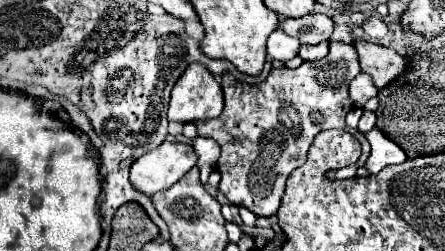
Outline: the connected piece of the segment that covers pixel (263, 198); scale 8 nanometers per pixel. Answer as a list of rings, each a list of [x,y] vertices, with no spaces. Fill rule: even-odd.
[[[331,42],[329,54],[317,62],[303,62],[297,70],[289,68],[273,68],[265,82],[247,86],[237,82],[231,74],[223,74],[221,86],[225,94],[225,108],[219,118],[213,120],[199,120],[197,132],[199,136],[213,138],[221,146],[221,158],[217,160],[217,170],[221,174],[219,190],[231,204],[245,206],[255,216],[273,216],[279,210],[281,196],[285,190],[287,176],[305,164],[307,150],[313,138],[325,128],[347,128],[345,116],[353,108],[349,100],[349,82],[361,72],[357,52],[351,44],[345,42]]]

